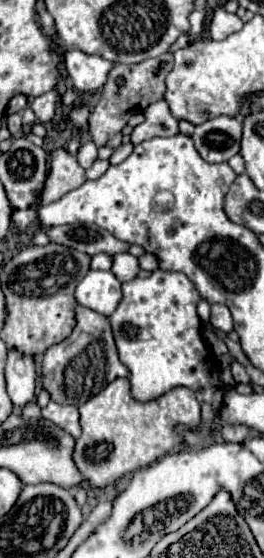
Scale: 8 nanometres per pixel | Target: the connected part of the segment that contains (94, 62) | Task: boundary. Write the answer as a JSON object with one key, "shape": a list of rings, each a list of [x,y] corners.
{"shape":[[[78,49],[68,51],[64,55],[68,77],[74,85],[74,89],[82,93],[92,93],[100,89],[106,83],[108,71],[112,69],[112,63],[98,57],[98,55],[86,55]]]}

